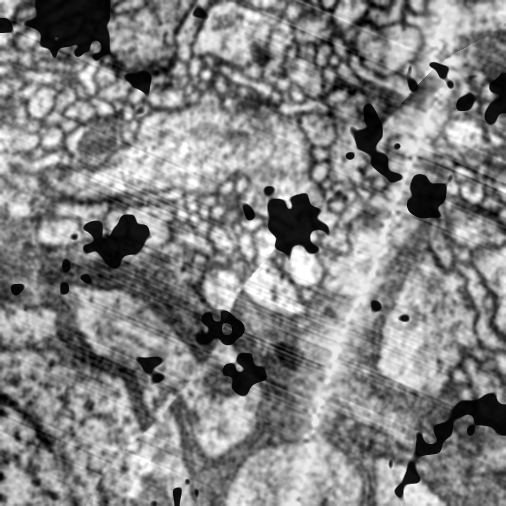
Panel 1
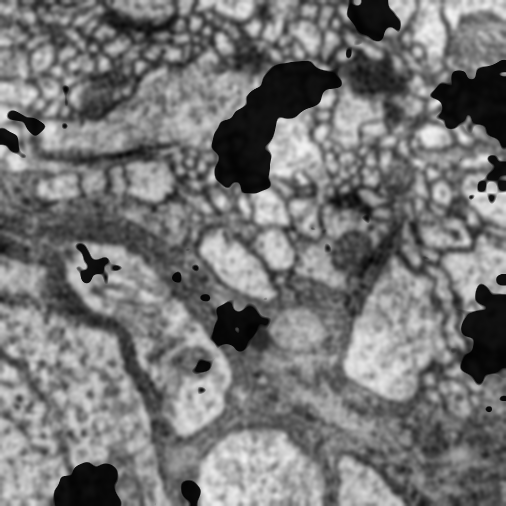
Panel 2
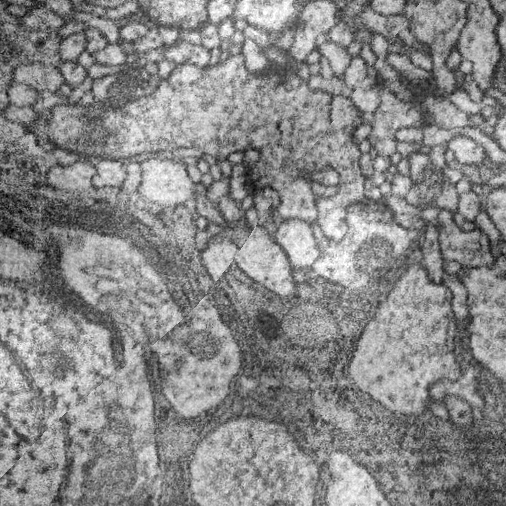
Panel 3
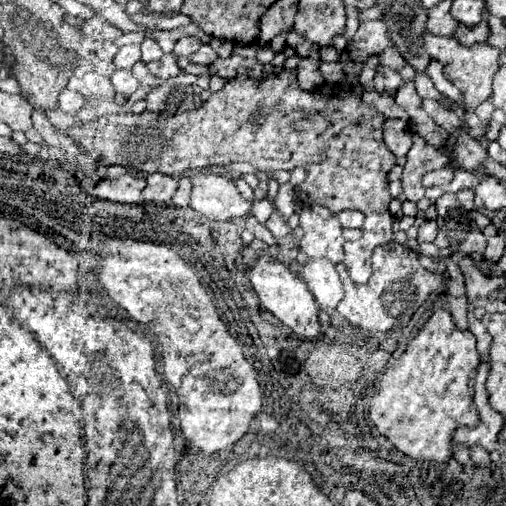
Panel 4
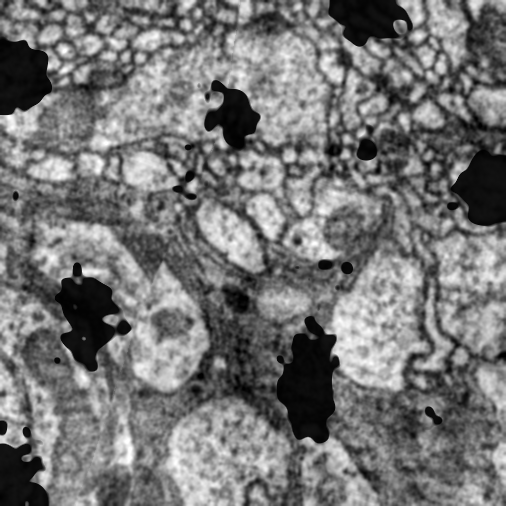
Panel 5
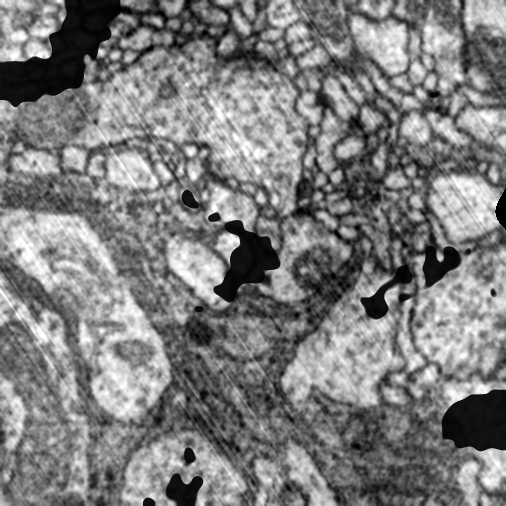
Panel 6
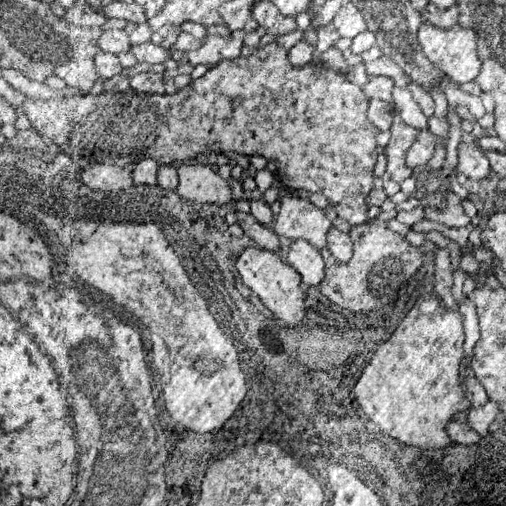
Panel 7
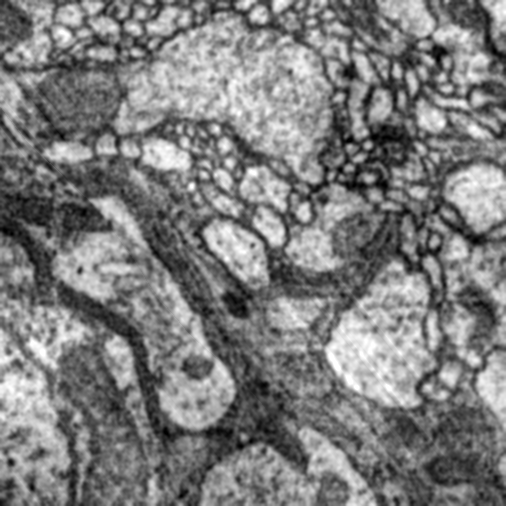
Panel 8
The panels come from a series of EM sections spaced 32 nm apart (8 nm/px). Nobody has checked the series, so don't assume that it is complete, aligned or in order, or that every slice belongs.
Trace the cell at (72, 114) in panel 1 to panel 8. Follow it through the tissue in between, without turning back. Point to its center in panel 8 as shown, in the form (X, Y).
(102, 25)

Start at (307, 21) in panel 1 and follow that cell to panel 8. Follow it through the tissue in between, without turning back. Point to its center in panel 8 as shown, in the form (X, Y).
(408, 10)

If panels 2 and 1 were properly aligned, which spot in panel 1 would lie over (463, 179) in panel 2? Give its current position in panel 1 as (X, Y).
(492, 175)

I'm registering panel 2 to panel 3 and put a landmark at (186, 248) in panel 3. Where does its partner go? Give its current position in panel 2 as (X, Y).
(182, 243)

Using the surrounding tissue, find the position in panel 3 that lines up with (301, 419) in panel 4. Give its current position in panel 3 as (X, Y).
(280, 380)

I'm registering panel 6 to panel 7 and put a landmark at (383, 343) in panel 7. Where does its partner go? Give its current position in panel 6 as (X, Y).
(310, 334)

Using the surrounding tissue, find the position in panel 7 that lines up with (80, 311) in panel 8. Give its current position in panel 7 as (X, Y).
(91, 304)

